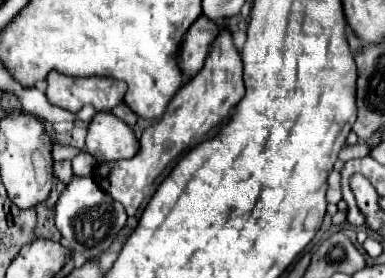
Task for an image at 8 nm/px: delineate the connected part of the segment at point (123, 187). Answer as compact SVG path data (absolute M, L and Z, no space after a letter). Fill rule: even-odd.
M221 30L221 34L215 38L211 46L211 52L205 60L203 70L197 76L193 76L175 94L173 102L169 102L169 110L165 112L165 118L161 118L161 122L149 126L143 132L139 140L139 152L131 160L101 162L95 166L93 170L95 182L103 190L107 186L107 192L111 194L113 200L123 204L127 216L135 216L135 212L139 210L145 198L145 188L151 186L155 178L193 144L195 138L207 136L215 126L219 126L231 116L231 110L237 106L237 102L245 94L241 74L243 74L241 56L231 42L229 30ZM105 176L107 176L107 184L105 184Z

